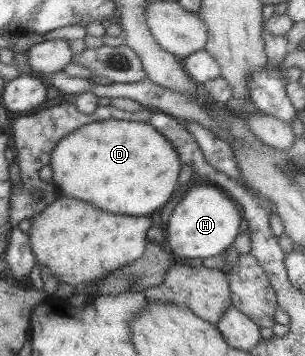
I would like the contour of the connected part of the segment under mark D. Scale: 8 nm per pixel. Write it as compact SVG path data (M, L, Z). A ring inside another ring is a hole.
M108 119L91 122L68 133L51 152L51 183L58 188L60 196L80 198L92 202L96 208L110 214L146 216L162 208L172 192L176 194L178 172L182 168L175 146L151 124L127 120Z

